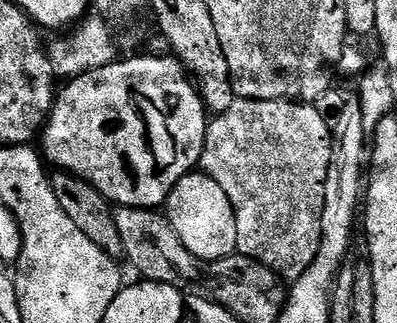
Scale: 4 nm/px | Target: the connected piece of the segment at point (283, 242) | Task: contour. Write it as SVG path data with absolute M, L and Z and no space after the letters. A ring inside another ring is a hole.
M237 98L227 112L216 115L205 134L200 169L231 200L237 229L237 253L271 268L286 283L299 280L311 268L321 243L321 221L325 203L325 185L333 159L333 130L319 116L313 104L300 100L253 102Z

